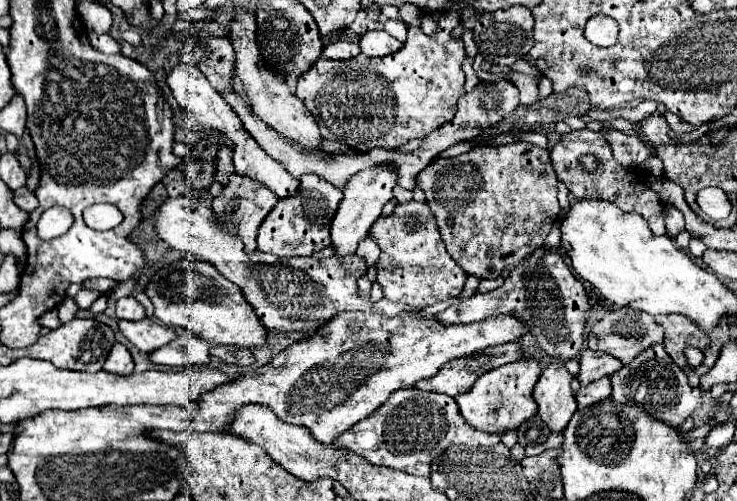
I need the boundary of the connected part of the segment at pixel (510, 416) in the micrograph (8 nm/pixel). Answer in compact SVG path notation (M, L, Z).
M522 359L518 363L510 363L504 367L498 367L490 373L484 373L478 377L478 381L472 385L470 393L462 393L456 399L458 409L466 423L470 423L474 429L482 433L494 433L502 435L504 431L514 431L522 423L530 421L538 411L538 405L532 397L532 389L540 377L540 365L534 359Z

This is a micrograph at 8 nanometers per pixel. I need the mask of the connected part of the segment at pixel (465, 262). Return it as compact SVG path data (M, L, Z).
M530 143L476 147L450 159L436 157L414 181L426 195L446 251L468 275L480 279L496 279L502 269L512 269L534 253L560 211L550 153Z

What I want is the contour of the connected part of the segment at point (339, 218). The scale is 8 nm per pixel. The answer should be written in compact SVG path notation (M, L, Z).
M374 165L362 173L356 173L348 185L344 187L344 199L340 201L340 207L332 221L332 243L336 247L336 255L348 255L354 253L358 247L358 241L370 231L370 225L380 217L382 207L394 197L392 189L398 183L398 173L394 173L394 165Z

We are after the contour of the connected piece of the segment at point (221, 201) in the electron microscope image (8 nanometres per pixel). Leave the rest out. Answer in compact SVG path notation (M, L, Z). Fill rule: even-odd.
M234 173L230 177L230 183L226 185L226 189L212 201L212 209L222 223L230 223L230 225L238 227L246 253L252 253L256 249L256 233L258 233L262 221L266 219L266 215L270 213L270 209L276 205L276 201L278 201L278 197L274 197L274 193L270 193L270 189L266 189L264 185L258 185L258 181L250 181L248 177L240 177L238 173Z

